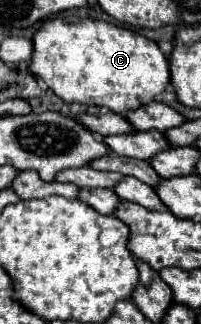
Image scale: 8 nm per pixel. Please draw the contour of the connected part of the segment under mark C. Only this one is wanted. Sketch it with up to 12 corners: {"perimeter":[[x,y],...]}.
{"perimeter":[[54,17],[28,71],[118,115],[170,83],[152,39]]}

